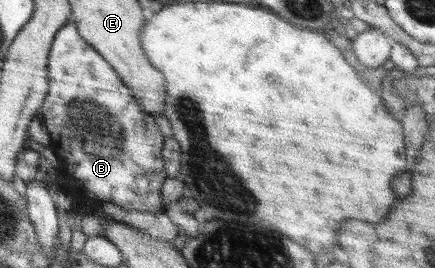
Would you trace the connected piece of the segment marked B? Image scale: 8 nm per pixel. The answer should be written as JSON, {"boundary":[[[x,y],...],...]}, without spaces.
{"boundary":[[[74,21],[66,22],[63,26],[60,26],[58,33],[54,36],[47,59],[47,76],[49,79],[49,90],[43,101],[40,115],[44,118],[50,133],[50,147],[54,150],[54,153],[56,153],[61,163],[57,168],[57,171],[62,171],[65,178],[65,180],[61,182],[61,189],[66,193],[70,193],[73,200],[85,200],[89,206],[96,201],[105,201],[112,203],[112,205],[120,205],[120,207],[126,209],[126,211],[130,211],[131,209],[136,209],[136,211],[150,211],[150,213],[155,213],[157,216],[163,217],[165,208],[162,207],[162,202],[160,202],[160,198],[162,198],[160,190],[162,189],[162,183],[164,183],[164,180],[168,176],[165,172],[163,157],[161,156],[165,136],[160,132],[158,124],[154,123],[154,117],[142,111],[141,105],[133,96],[132,90],[119,78],[115,69],[89,42],[80,37]]]}

